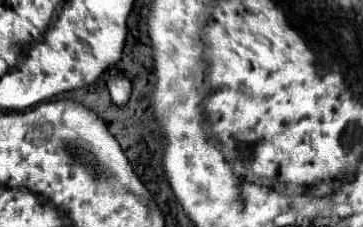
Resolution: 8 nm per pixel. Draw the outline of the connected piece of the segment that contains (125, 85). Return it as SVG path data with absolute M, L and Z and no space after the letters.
M111 76L107 80L107 88L111 92L111 100L113 100L115 106L125 106L129 102L133 86L131 86L131 82L127 78L123 78L123 76Z

